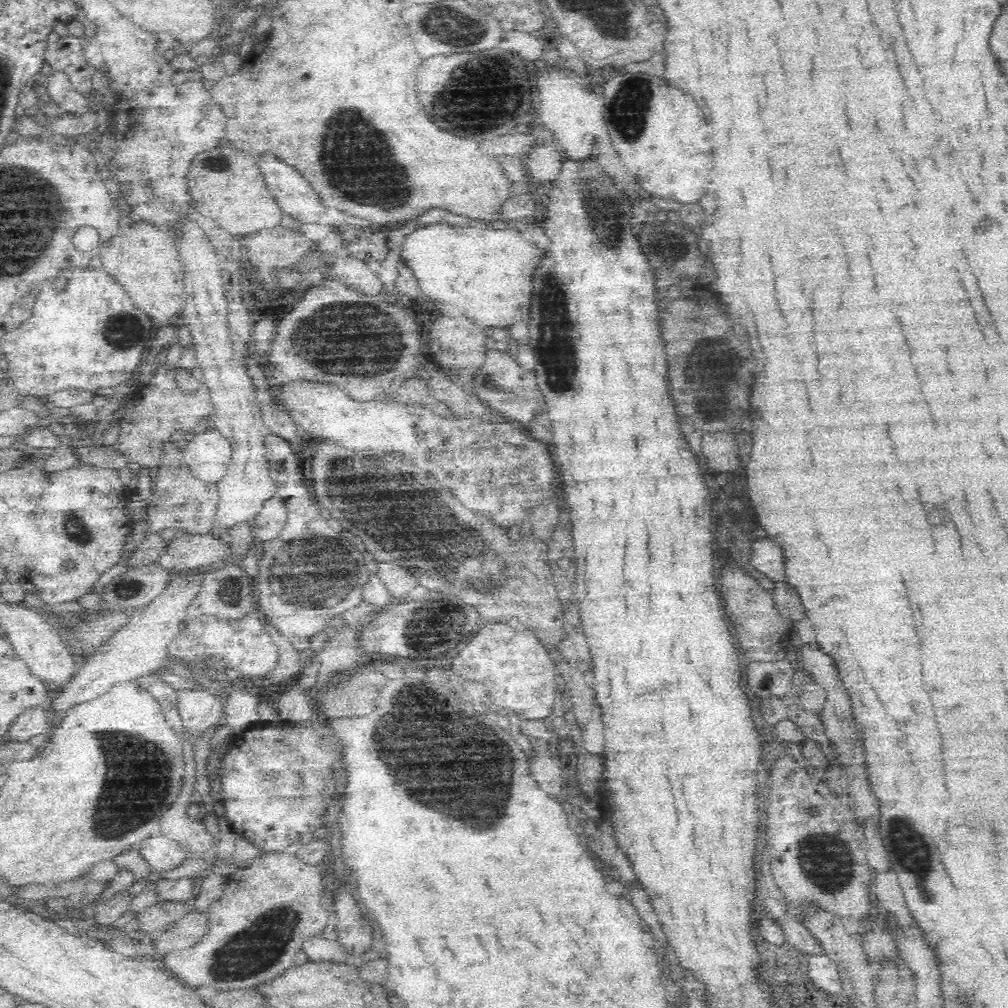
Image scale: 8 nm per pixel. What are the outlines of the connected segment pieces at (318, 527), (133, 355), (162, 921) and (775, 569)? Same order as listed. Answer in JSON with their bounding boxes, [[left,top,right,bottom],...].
[[257,456,369,636],[2,268,152,397],[136,900,192,933],[749,538,784,580]]

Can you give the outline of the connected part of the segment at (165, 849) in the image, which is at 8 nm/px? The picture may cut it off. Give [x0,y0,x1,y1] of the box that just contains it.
[137,834,191,872]

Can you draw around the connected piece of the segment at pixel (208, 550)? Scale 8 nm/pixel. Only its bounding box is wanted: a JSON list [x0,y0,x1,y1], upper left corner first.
[156,532,229,571]

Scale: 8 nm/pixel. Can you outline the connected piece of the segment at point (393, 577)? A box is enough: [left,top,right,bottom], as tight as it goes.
[377,562,419,601]

